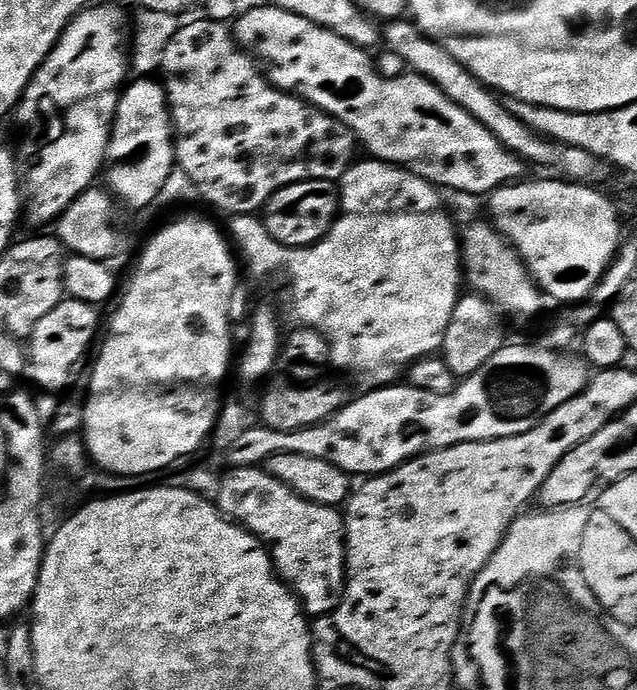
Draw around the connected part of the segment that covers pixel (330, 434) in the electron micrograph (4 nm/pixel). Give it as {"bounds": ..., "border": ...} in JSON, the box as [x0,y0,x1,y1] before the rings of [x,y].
{"bounds":[226,343,590,478],"border":[[[505,343],[503,348],[490,358],[473,376],[461,379],[455,391],[450,394],[430,394],[430,390],[413,388],[407,382],[397,382],[382,388],[365,391],[357,400],[349,399],[339,412],[329,420],[323,420],[309,428],[299,428],[293,432],[275,432],[273,428],[251,426],[235,441],[226,453],[232,468],[251,468],[263,465],[274,454],[306,454],[306,458],[318,458],[338,466],[338,470],[353,477],[371,478],[383,472],[392,472],[417,456],[427,452],[437,452],[450,446],[469,444],[475,440],[497,440],[526,434],[534,430],[558,406],[570,402],[582,394],[588,386],[590,368],[579,355],[552,351],[548,347],[531,348],[528,344]]]}

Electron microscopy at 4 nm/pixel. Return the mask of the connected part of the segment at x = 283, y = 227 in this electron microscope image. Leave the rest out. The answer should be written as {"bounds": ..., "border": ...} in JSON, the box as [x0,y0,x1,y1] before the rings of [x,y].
{"bounds":[262,180,340,248],"border":[[[307,180],[286,186],[269,198],[262,210],[266,230],[287,248],[309,248],[330,231],[340,214],[340,190],[330,180]]]}

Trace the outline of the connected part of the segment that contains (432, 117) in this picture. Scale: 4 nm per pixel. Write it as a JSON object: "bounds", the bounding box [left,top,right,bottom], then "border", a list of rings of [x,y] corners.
{"bounds":[234,6,526,196],"border":[[[265,6],[265,8],[252,8],[243,13],[235,21],[234,39],[245,53],[257,56],[262,63],[268,67],[268,76],[270,79],[271,87],[279,88],[280,91],[291,94],[293,97],[305,96],[309,100],[313,109],[319,110],[325,116],[332,116],[338,122],[342,122],[351,131],[353,136],[356,137],[359,147],[364,148],[369,157],[377,160],[384,160],[388,164],[394,164],[397,168],[403,168],[407,171],[414,173],[420,177],[425,184],[435,186],[437,189],[445,190],[444,188],[453,188],[456,192],[465,192],[468,196],[484,196],[497,192],[503,188],[505,184],[515,184],[525,179],[526,169],[525,161],[520,157],[515,156],[506,146],[502,146],[502,142],[498,142],[498,138],[494,138],[494,134],[490,134],[490,130],[486,130],[486,126],[482,126],[482,122],[478,122],[470,114],[466,114],[466,110],[462,110],[462,106],[454,106],[454,102],[450,102],[450,98],[438,86],[434,86],[429,82],[425,76],[418,76],[415,74],[405,74],[400,77],[388,79],[382,73],[377,71],[377,65],[374,63],[373,57],[367,51],[358,46],[354,46],[350,42],[346,42],[346,38],[342,38],[336,32],[332,32],[328,28],[318,26],[314,22],[310,22],[306,18],[302,18],[298,14],[290,14],[290,10],[282,10],[281,8],[273,8]]]}

